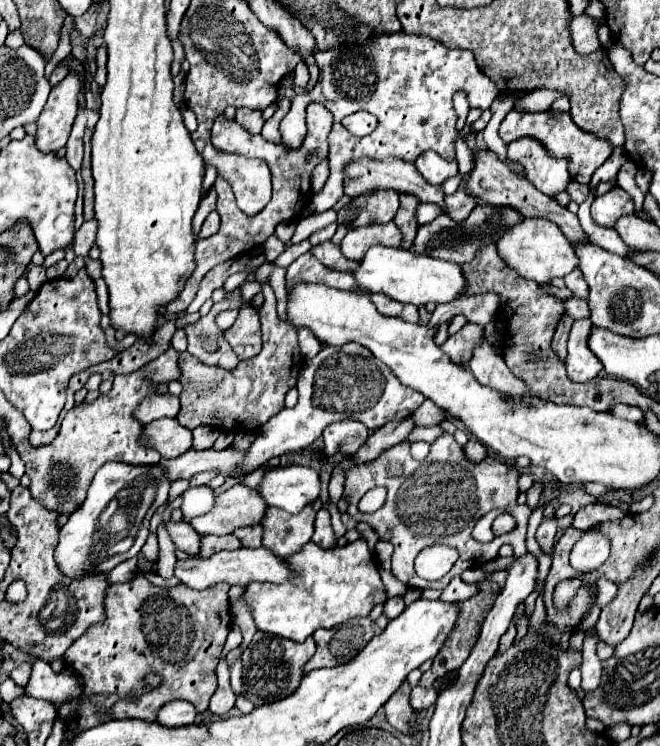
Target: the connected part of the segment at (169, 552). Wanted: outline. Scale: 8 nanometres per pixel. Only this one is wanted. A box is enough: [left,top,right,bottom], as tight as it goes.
[157,523,177,578]

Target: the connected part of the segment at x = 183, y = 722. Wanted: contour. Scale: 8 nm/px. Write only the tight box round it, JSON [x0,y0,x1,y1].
[157,700,199,726]

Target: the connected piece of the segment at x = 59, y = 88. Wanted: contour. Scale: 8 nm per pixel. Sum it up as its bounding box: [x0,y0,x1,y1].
[37,70,81,152]

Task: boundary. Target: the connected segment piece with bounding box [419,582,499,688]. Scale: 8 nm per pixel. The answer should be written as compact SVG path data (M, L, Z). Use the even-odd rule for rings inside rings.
M481 582L479 586L481 586L481 592L477 596L461 602L459 622L455 624L451 638L447 638L447 642L443 644L443 650L439 650L439 654L435 656L433 666L421 676L419 686L431 688L431 684L439 676L443 676L449 670L457 670L467 660L469 652L473 650L481 630L479 624L483 616L487 614L487 610L493 606L491 592L499 592L499 586L495 582ZM479 606L483 606L483 610L479 610Z

